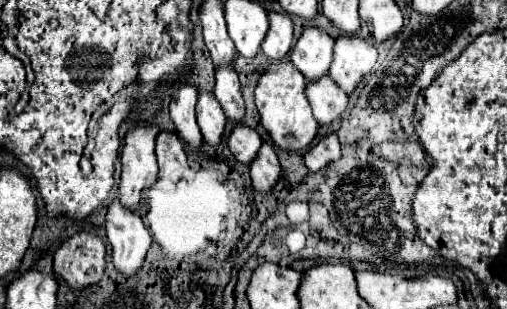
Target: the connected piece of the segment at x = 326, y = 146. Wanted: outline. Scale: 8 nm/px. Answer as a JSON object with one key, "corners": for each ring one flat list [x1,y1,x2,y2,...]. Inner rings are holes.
{"corners":[[327,134,311,150,307,150,303,154,303,162,309,168,309,172,317,172,317,170,321,170,321,166,337,160,339,154,341,154,341,148,339,148,337,136]]}

